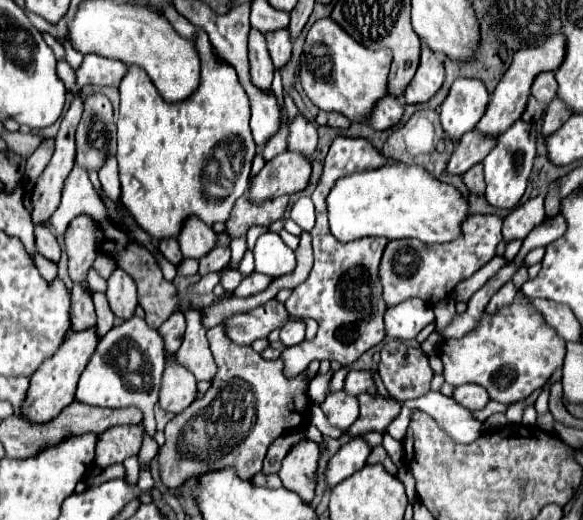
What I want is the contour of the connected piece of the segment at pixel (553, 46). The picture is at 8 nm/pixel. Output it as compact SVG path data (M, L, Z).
M556 34L556 38L550 38L548 42L536 46L534 50L518 50L514 54L510 68L506 70L506 74L502 76L494 94L490 96L488 108L474 130L478 130L484 136L492 136L492 138L500 136L504 130L508 130L508 126L512 126L512 122L516 122L516 118L522 116L528 96L530 96L530 86L532 86L536 74L540 74L544 70L556 70L556 66L562 60L564 60L564 36L562 34Z

